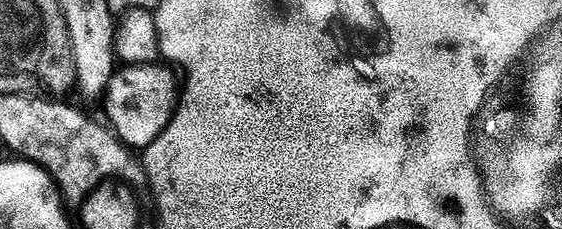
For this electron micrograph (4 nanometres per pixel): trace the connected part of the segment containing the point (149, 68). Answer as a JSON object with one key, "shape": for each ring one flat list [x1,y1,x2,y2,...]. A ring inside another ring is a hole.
{"shape":[[157,62,125,64,109,78,105,101,109,112,108,125,113,134,129,148,144,148,163,132,171,120,173,109,179,97,179,78,172,74,170,67]]}

